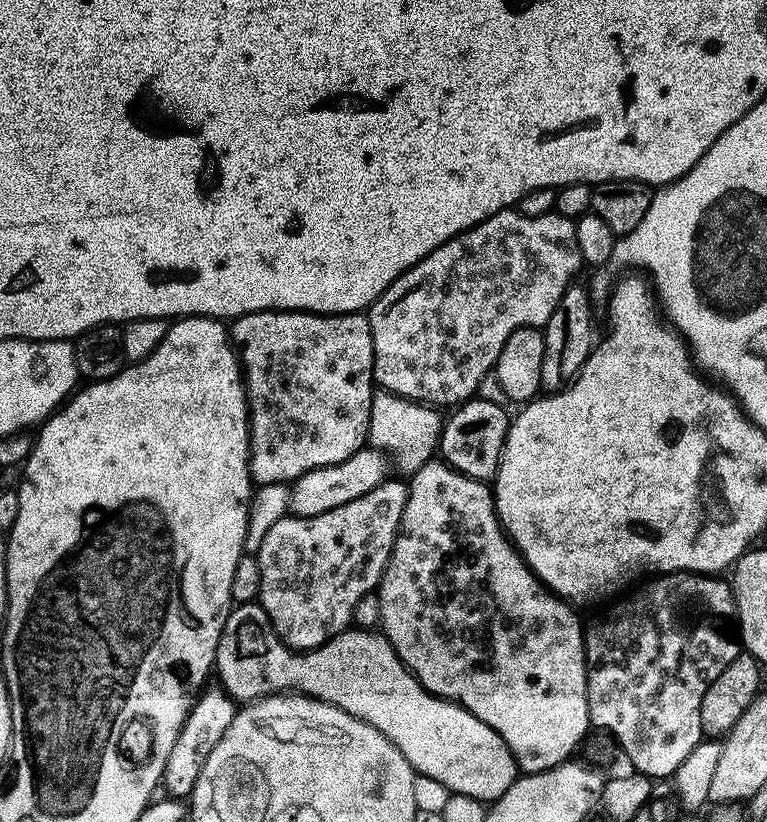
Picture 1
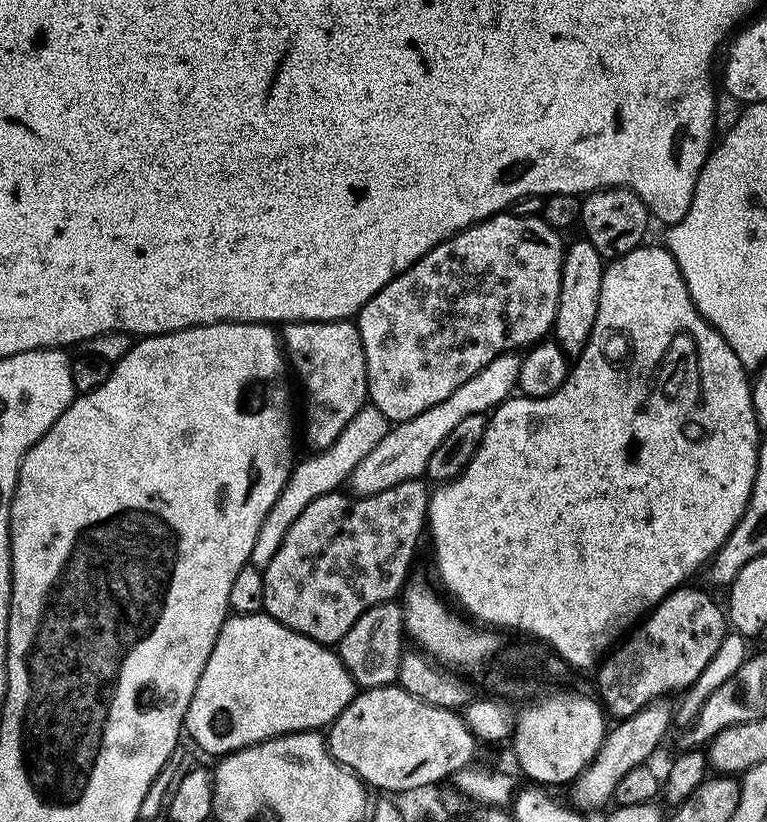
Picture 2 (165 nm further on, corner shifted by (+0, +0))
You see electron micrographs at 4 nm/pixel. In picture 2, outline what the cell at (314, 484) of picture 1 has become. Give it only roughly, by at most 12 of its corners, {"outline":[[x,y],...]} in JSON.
{"outline":[[499,355],[450,398],[393,423],[354,466],[373,496],[421,479],[458,422],[511,397],[521,360]]}

